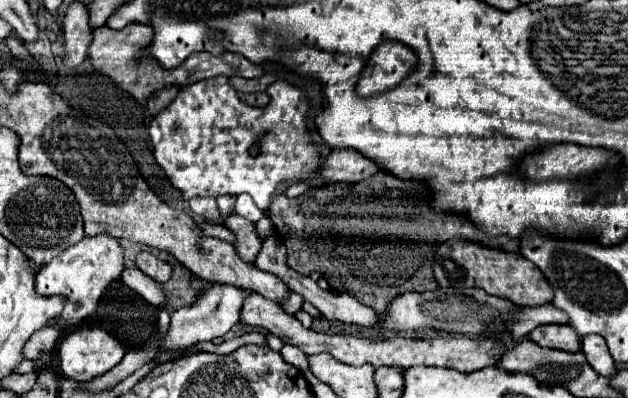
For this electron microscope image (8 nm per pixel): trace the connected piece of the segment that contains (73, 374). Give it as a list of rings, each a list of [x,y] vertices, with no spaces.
[[[79,327],[59,341],[57,361],[59,361],[59,369],[65,377],[69,377],[73,381],[89,381],[91,377],[103,375],[109,369],[113,369],[123,359],[123,355],[125,355],[125,347],[119,345],[119,341],[115,341],[107,331]]]

